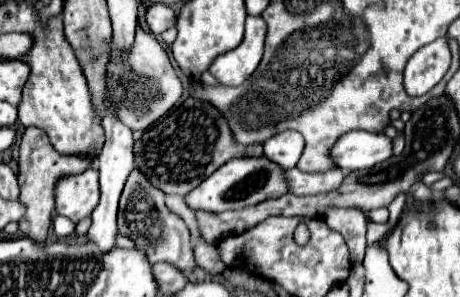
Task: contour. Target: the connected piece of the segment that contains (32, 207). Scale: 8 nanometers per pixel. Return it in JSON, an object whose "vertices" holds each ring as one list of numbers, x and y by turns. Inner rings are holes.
{"vertices":[[27,127,21,139,21,147,19,147,19,159,17,159,17,167,19,167,19,203,25,205,25,215,19,221,19,231,29,237,31,241,35,241,37,245,45,245,47,241,47,231,51,225,51,215,53,215,53,183,55,177,63,177,63,175,77,175,81,171,85,171,91,165,89,159,83,157,61,157,51,145,49,139,45,137,45,133,41,133,37,127]]}

